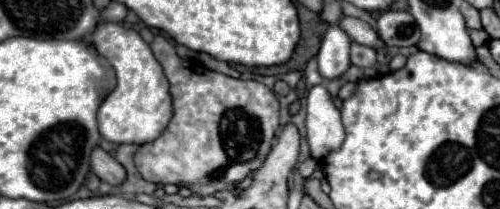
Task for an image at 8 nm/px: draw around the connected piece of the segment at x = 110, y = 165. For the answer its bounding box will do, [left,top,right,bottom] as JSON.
[90,147,126,185]

